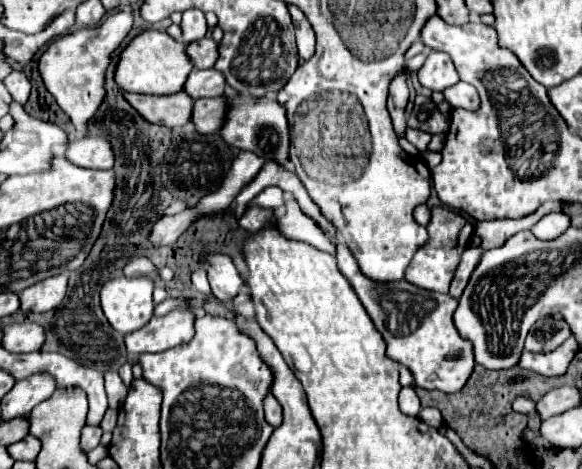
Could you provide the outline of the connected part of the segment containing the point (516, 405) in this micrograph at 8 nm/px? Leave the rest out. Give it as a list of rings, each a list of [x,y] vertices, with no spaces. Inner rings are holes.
[[[517,397],[513,401],[513,411],[525,413],[525,415],[537,415],[535,413],[535,401],[531,401],[529,397]]]

